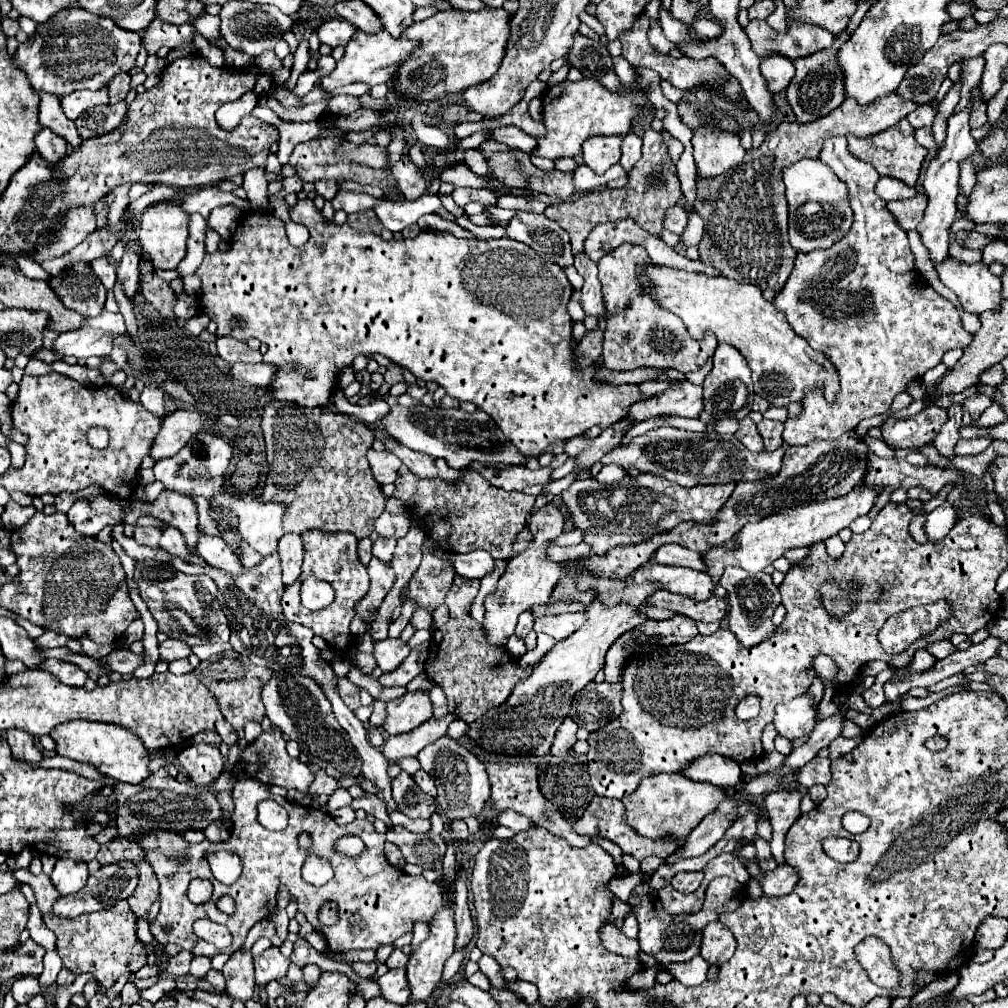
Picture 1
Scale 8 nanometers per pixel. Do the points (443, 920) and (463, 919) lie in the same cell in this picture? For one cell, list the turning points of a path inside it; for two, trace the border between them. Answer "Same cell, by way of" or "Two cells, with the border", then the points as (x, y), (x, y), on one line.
Two cells, with the border (452, 898), (455, 907), (454, 921), (456, 924), (456, 938), (454, 943), (455, 951)

